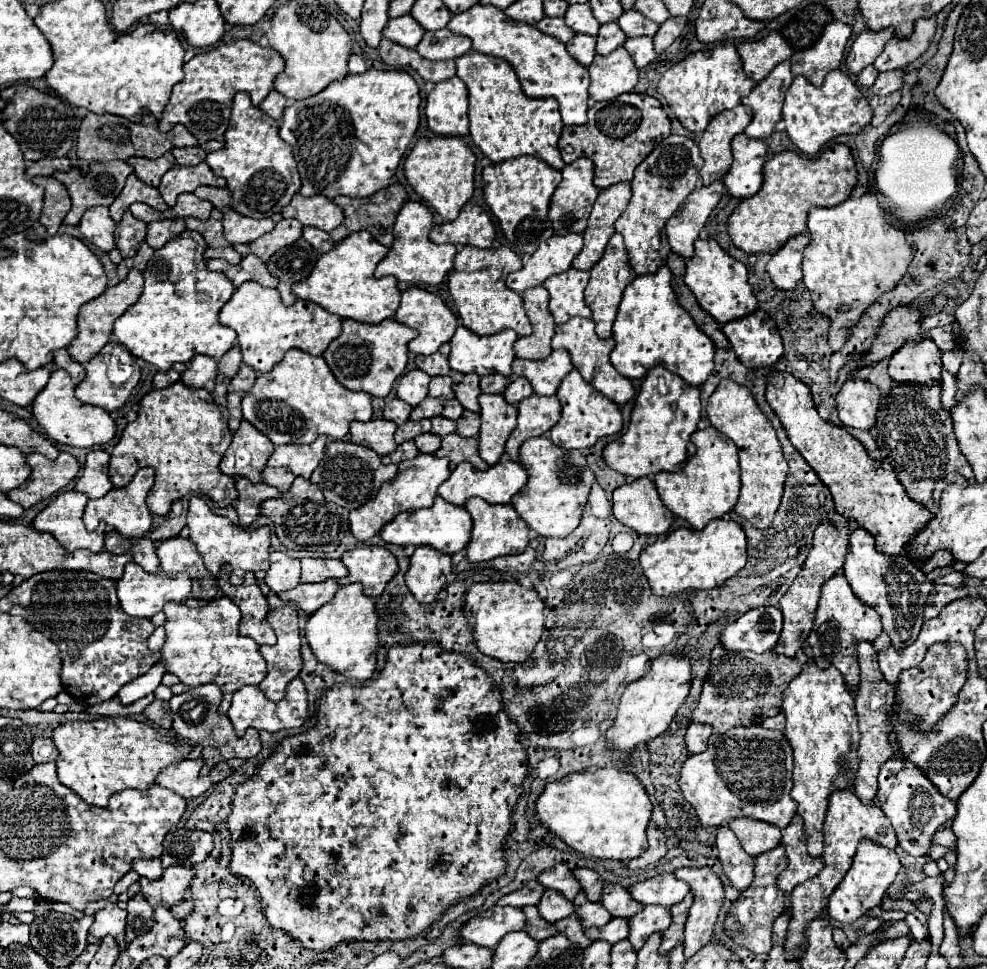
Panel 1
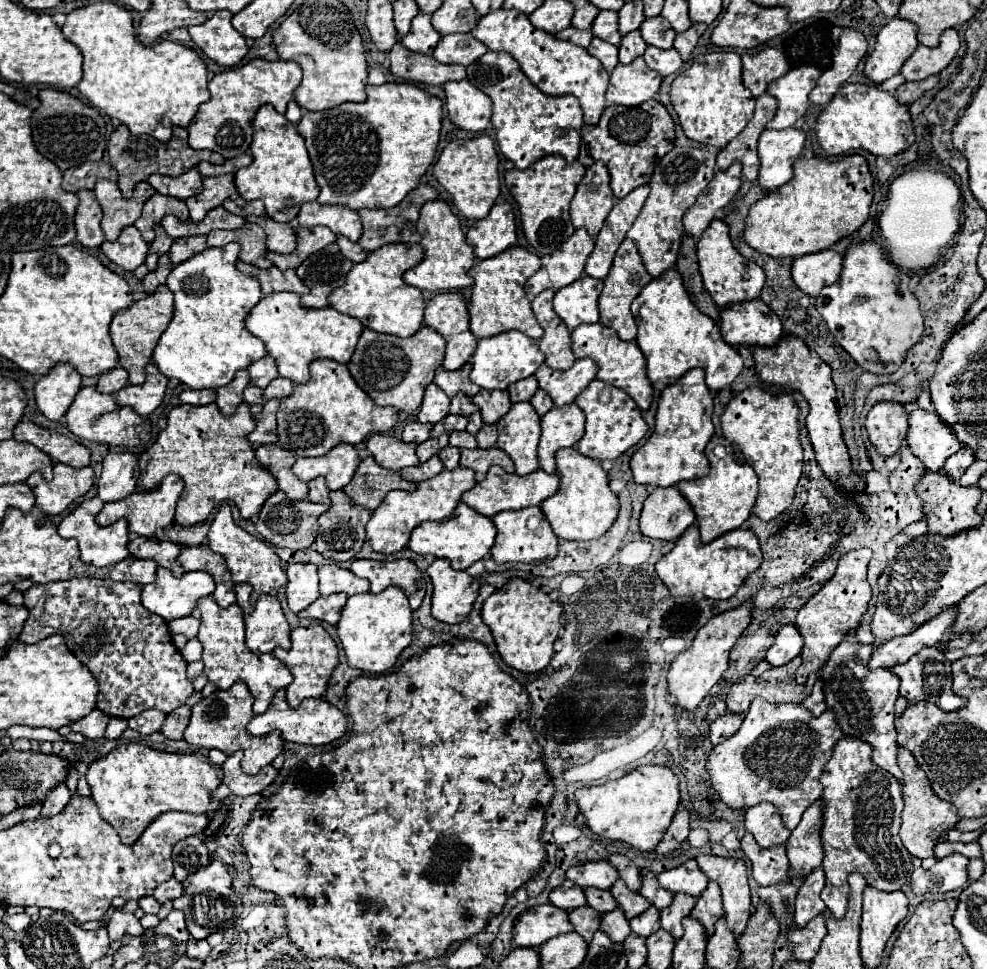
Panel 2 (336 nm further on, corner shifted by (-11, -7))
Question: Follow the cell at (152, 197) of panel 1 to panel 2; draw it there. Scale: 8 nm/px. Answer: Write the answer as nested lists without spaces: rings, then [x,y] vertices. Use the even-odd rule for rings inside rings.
[[[155,194],[153,198],[149,198],[145,202],[145,208],[143,208],[143,214],[141,218],[135,222],[135,228],[143,234],[143,238],[147,242],[151,242],[155,238],[155,232],[153,228],[161,222],[163,216],[167,214],[173,214],[173,216],[179,216],[179,220],[189,220],[189,212],[187,212],[187,206],[183,200],[179,198],[171,198],[171,196],[163,196],[163,194]]]

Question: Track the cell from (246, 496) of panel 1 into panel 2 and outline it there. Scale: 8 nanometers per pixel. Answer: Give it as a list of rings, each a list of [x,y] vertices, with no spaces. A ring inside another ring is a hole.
[[[277,490],[273,496],[267,498],[267,502],[263,504],[261,512],[259,512],[259,520],[255,522],[257,532],[271,544],[271,546],[283,546],[283,548],[291,548],[291,550],[305,550],[313,544],[313,540],[317,538],[317,518],[327,510],[327,506],[323,504],[313,504],[309,500],[301,500],[301,502],[291,502],[285,492]]]

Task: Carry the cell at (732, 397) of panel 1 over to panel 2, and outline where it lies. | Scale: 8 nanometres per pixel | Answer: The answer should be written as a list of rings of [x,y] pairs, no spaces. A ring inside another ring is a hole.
[[[745,388],[725,408],[721,416],[723,436],[741,452],[759,476],[759,496],[755,514],[761,520],[777,518],[795,496],[795,486],[803,472],[803,448],[799,442],[799,406],[789,394],[773,394],[763,388]]]

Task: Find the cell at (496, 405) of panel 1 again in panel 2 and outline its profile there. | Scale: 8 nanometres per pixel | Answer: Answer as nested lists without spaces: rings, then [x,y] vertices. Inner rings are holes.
[[[529,402],[513,404],[511,410],[497,422],[497,446],[505,450],[515,462],[515,472],[525,476],[539,470],[539,414]]]

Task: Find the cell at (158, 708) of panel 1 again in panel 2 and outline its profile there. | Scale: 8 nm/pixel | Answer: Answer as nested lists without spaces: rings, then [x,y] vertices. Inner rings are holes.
[[[181,706],[181,708],[173,710],[171,714],[167,714],[161,732],[171,740],[181,740],[183,732],[185,732],[185,728],[189,724],[189,718],[191,718],[191,708],[189,706]]]

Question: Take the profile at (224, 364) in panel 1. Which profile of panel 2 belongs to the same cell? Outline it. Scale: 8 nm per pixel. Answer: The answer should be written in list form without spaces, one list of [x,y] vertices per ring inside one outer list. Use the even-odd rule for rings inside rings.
[[[265,356],[257,362],[253,362],[249,368],[249,374],[251,374],[251,384],[259,386],[259,388],[267,388],[271,380],[275,380],[279,376],[277,372],[277,364],[271,356]]]

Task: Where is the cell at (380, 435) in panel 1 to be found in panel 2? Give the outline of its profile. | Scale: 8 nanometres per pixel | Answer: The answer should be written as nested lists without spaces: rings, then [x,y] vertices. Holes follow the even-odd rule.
[[[373,434],[367,442],[367,450],[373,458],[387,470],[403,470],[407,466],[417,466],[419,458],[415,454],[415,444],[407,444],[387,434]]]

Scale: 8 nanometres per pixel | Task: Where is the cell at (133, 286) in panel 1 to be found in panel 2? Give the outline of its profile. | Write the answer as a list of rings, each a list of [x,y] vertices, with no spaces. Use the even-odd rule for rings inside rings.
[[[159,286],[147,298],[135,302],[131,308],[121,310],[119,314],[113,316],[113,322],[111,322],[113,346],[119,352],[119,366],[129,372],[131,384],[145,382],[145,366],[151,362],[153,348],[155,348],[159,336],[169,326],[171,318],[173,318],[173,292],[167,286]]]

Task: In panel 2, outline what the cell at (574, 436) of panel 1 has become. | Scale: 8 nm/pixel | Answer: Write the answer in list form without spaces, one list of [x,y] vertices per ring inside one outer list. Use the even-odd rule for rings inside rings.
[[[593,380],[585,388],[585,392],[581,392],[581,396],[577,396],[575,404],[585,412],[585,436],[579,440],[577,448],[587,458],[615,460],[625,450],[635,446],[649,430],[637,404],[623,390],[619,390],[611,384],[605,384],[601,380]]]

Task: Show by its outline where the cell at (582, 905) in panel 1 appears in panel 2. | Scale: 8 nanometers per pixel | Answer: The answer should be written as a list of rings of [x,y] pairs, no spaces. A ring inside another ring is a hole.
[[[617,880],[617,882],[613,884],[611,894],[617,898],[619,908],[625,910],[625,916],[629,916],[629,920],[635,918],[635,916],[639,916],[639,914],[643,914],[643,912],[651,906],[649,900],[645,900],[639,892],[631,892],[631,890],[625,886],[623,880]]]

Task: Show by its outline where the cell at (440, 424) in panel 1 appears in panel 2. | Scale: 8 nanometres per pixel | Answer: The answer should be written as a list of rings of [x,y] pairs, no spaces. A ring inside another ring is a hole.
[[[453,432],[451,434],[451,440],[449,440],[451,446],[457,446],[457,448],[477,448],[477,440],[475,436],[471,436],[469,432]]]

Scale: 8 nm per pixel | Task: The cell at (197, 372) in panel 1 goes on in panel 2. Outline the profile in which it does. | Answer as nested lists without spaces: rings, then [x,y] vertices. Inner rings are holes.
[[[241,370],[241,372],[237,372],[237,376],[233,378],[233,382],[229,386],[217,390],[215,404],[219,406],[219,410],[223,414],[229,416],[229,414],[233,414],[237,410],[237,406],[243,402],[243,390],[245,390],[245,386],[249,382],[251,382],[249,372],[247,370]]]

